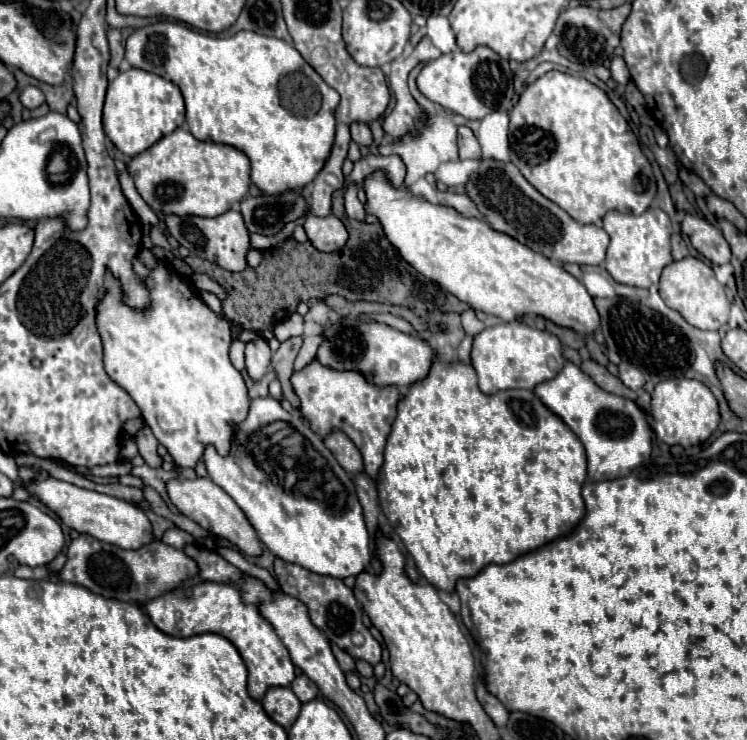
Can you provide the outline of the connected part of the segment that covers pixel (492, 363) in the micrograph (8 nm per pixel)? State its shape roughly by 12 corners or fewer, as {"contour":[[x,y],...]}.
{"contour":[[522,321],[472,343],[480,391],[534,389],[556,377],[558,337]]}

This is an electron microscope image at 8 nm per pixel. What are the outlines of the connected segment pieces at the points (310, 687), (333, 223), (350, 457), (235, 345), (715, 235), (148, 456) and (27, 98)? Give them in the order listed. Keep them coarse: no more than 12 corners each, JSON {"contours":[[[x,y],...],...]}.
{"contours":[[[306,675],[292,681],[292,691],[302,703],[318,697],[318,687]],[[308,215],[304,229],[324,253],[340,251],[348,231],[336,215]],[[342,433],[324,439],[336,461],[352,475],[364,471],[362,455]],[[232,341],[230,361],[242,371],[244,369],[244,343]],[[686,215],[682,235],[714,265],[730,263],[720,229]],[[150,427],[138,431],[138,451],[150,467],[162,467]],[[26,87],[20,101],[28,109],[44,103],[44,93],[38,87]]]}

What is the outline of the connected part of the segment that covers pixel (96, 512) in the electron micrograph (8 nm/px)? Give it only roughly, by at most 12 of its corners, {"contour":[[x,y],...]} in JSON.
{"contour":[[52,477],[26,489],[78,533],[122,549],[154,541],[138,505]]}

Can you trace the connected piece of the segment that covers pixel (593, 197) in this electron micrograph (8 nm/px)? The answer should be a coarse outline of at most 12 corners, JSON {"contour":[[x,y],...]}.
{"contour":[[548,71],[512,163],[582,225],[640,215],[652,167],[602,89]]}

